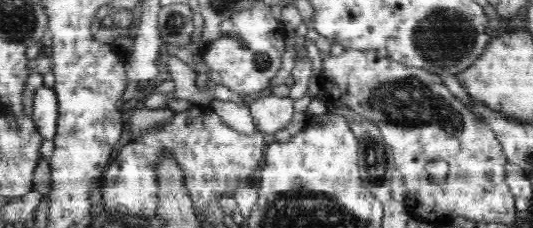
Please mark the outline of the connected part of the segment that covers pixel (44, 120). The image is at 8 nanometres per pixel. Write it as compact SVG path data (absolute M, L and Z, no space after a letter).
M40 86L33 92L30 113L43 140L54 140L59 117L55 90Z

